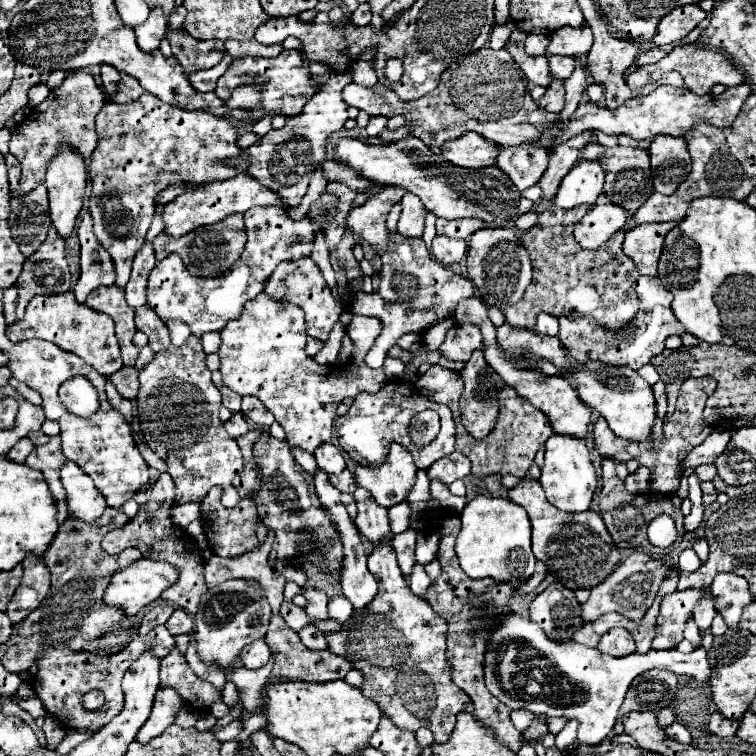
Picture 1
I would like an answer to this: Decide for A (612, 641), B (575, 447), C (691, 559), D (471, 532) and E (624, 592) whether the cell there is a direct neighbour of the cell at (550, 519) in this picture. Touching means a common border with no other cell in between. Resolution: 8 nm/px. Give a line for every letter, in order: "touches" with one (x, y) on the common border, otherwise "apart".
A: apart
B: touches (556, 506)
C: apart
D: touches (530, 525)
E: touches (606, 576)

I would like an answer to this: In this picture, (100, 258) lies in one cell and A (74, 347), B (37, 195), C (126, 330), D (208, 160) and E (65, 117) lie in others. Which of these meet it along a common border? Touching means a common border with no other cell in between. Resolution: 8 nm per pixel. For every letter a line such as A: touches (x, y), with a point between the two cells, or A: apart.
A: touches (75, 297)
B: apart
C: touches (96, 288)
D: touches (103, 246)
E: apart

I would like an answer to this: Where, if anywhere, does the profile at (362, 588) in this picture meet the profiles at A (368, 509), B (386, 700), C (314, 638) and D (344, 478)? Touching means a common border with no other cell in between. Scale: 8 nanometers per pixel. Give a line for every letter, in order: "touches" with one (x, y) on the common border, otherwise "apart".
A: touches (358, 529)
B: touches (375, 580)
C: apart
D: touches (332, 484)

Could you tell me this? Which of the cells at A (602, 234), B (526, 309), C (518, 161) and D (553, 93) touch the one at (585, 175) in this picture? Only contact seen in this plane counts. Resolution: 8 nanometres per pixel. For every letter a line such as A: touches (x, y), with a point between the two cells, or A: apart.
A: touches (595, 200)
B: touches (569, 208)
C: apart
D: apart

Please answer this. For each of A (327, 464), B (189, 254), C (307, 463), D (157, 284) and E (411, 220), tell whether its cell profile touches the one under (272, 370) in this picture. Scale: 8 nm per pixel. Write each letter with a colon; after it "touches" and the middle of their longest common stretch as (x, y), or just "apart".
A: touches (319, 445)
B: apart
C: touches (302, 450)
D: touches (241, 311)
E: apart

